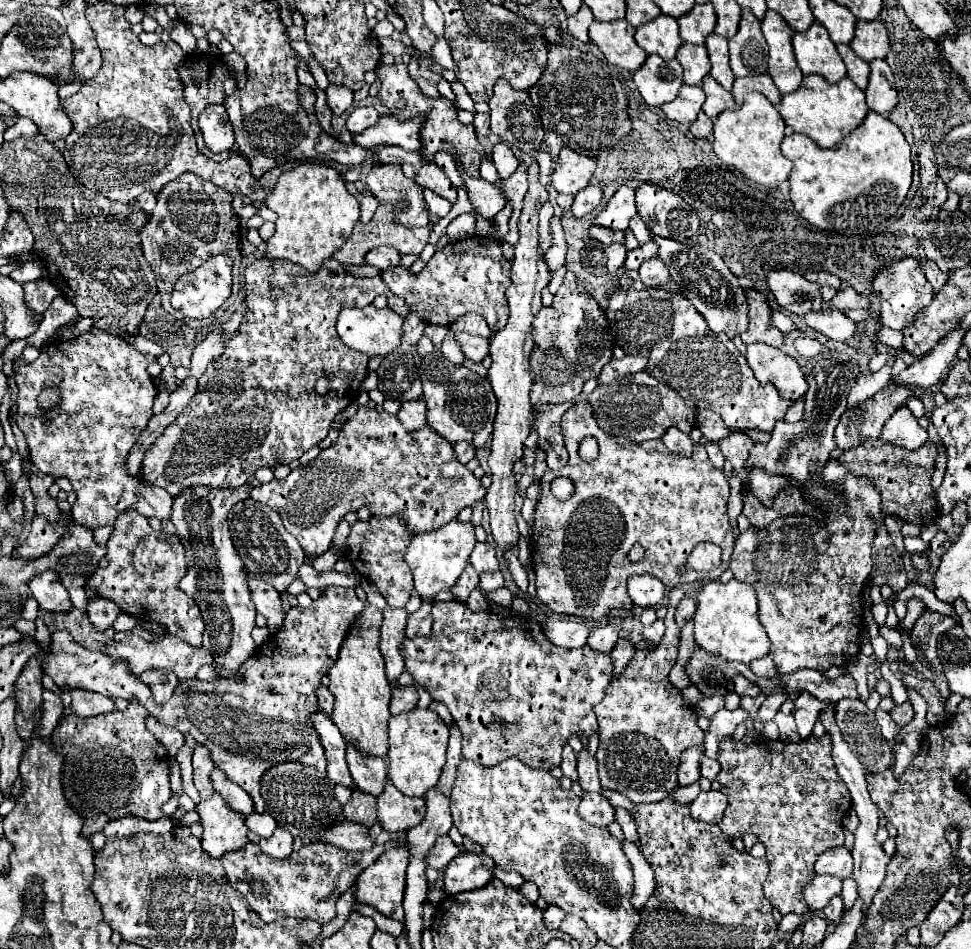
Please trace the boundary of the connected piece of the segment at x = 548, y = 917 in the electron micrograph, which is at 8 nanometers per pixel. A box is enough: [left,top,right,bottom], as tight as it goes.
[543,905,565,929]

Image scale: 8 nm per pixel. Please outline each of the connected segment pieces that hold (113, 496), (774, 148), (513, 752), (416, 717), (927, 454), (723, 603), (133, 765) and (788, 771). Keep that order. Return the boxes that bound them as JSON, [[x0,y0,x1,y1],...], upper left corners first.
[[13,329,173,529],[713,91,791,185],[399,601,611,771],[389,709,449,797],[839,439,939,525],[695,579,769,665],[51,699,169,837],[717,735,851,915]]

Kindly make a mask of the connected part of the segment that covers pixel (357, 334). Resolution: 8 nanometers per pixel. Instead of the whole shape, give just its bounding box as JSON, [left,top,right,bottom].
[337,305,403,357]

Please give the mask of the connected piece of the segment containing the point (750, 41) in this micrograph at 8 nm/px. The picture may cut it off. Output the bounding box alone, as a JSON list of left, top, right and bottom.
[729,9,767,77]

